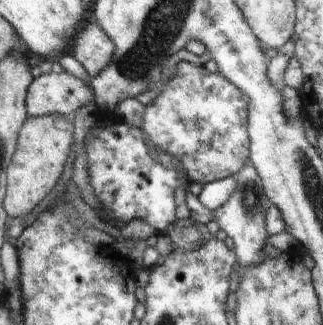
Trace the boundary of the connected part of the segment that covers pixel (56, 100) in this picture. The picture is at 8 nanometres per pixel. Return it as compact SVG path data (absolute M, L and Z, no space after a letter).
M51 71L36 77L27 88L25 105L29 116L61 114L71 118L80 106L93 97L82 78L68 71Z

